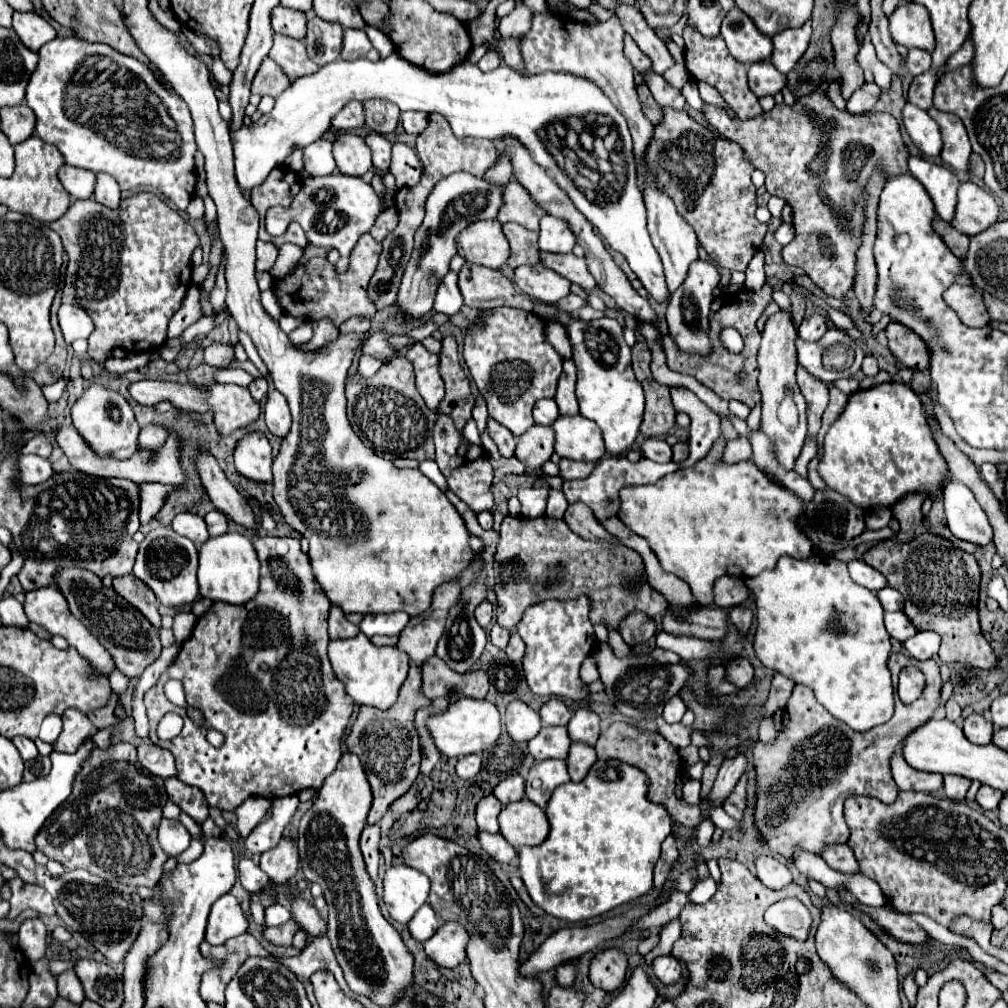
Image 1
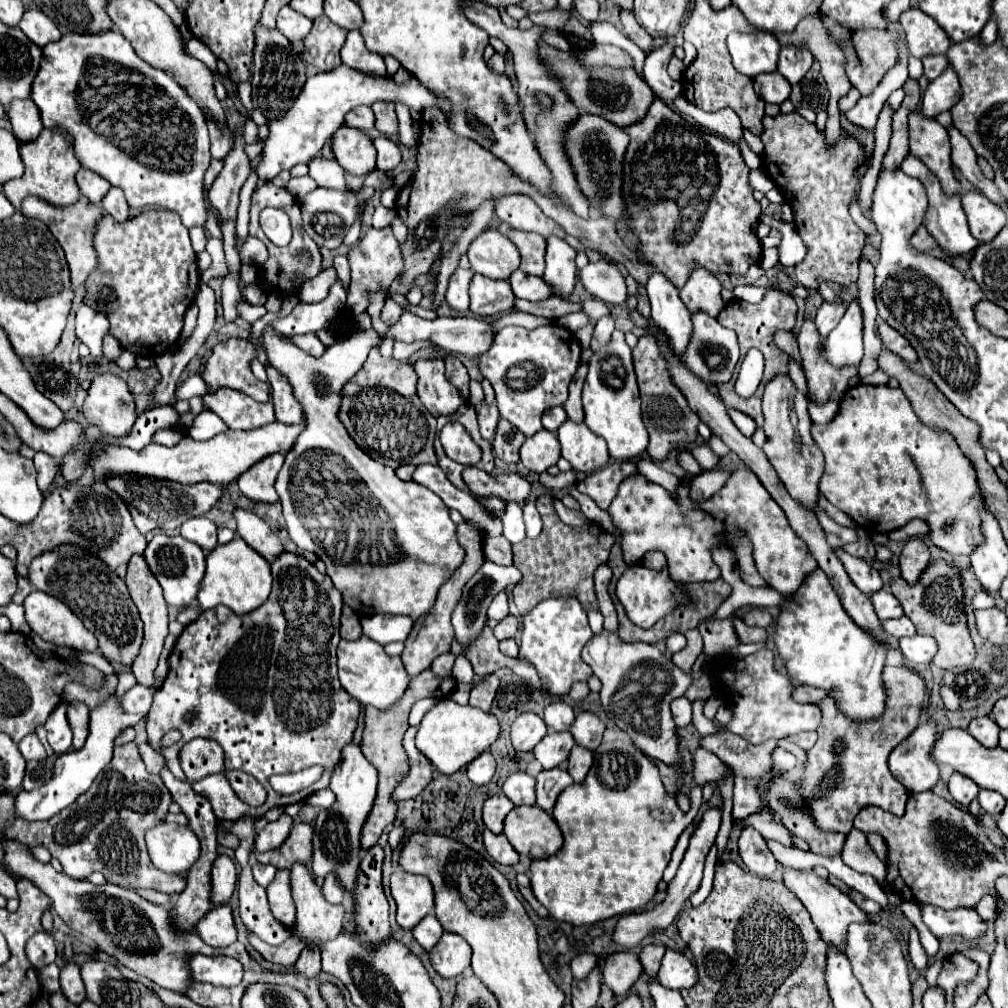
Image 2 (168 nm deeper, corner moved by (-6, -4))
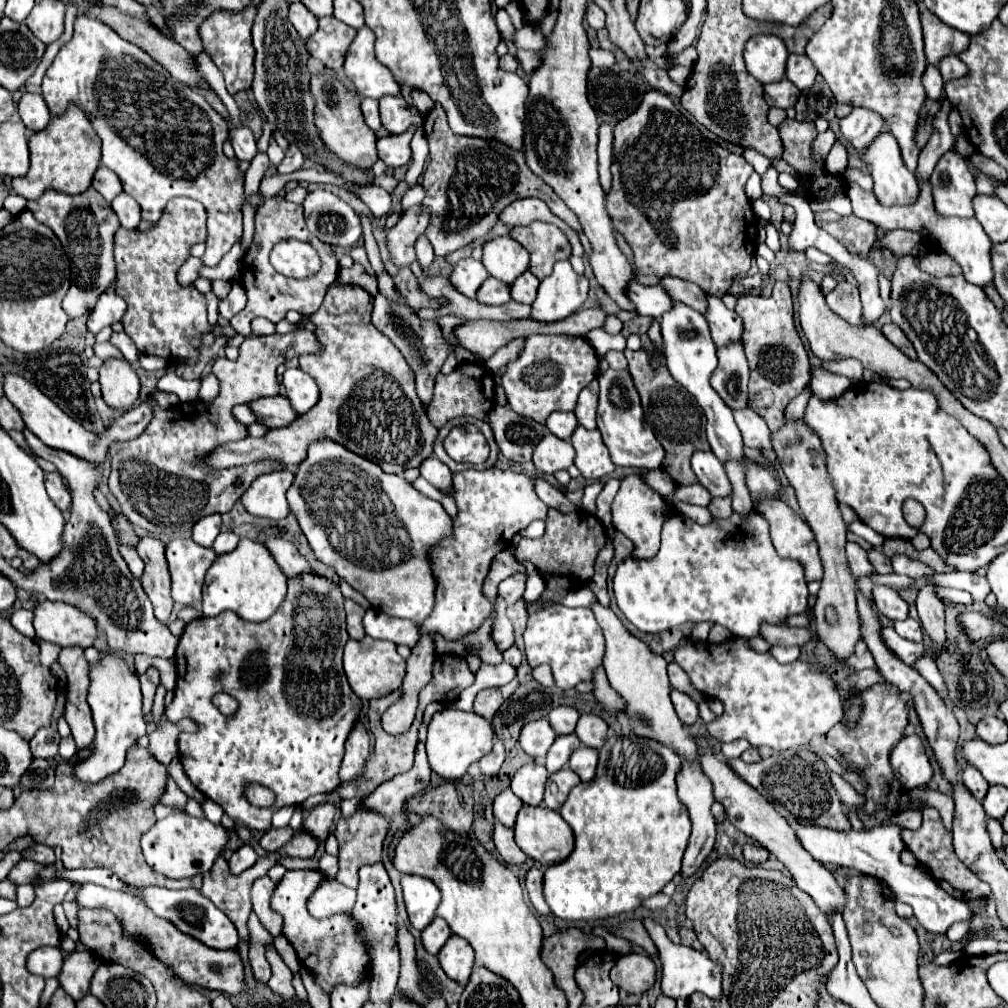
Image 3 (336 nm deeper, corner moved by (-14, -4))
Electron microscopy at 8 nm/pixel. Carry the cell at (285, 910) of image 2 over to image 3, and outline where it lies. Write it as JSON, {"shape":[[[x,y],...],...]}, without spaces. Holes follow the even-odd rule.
{"shape":[[[288,871],[282,881],[276,885],[274,895],[272,895],[272,909],[276,909],[276,913],[282,915],[284,919],[284,937],[294,945],[300,961],[304,967],[308,967],[314,975],[316,981],[324,987],[324,991],[332,991],[332,985],[338,983],[346,983],[346,985],[354,985],[360,983],[366,975],[368,975],[368,963],[370,957],[364,949],[364,945],[360,943],[360,939],[356,937],[356,921],[352,921],[350,917],[330,917],[330,919],[314,919],[308,911],[306,911],[306,901],[310,897],[310,893],[316,889],[318,881],[322,881],[324,875],[320,871]]]}

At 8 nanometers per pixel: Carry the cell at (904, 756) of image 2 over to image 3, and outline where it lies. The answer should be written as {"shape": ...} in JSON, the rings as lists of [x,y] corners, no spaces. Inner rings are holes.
{"shape":[[[918,735],[904,737],[892,749],[890,763],[892,763],[892,769],[896,773],[896,779],[902,783],[904,789],[926,787],[934,775],[930,757],[926,753],[926,747],[918,739]]]}

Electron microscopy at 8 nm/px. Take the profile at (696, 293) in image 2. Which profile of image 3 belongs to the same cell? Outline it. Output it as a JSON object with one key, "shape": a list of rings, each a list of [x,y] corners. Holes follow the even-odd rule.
{"shape":[[[706,293],[706,321],[712,333],[712,339],[716,345],[724,345],[728,341],[740,341],[740,333],[742,333],[742,321],[738,319],[738,315],[734,311],[730,311],[720,297]]]}

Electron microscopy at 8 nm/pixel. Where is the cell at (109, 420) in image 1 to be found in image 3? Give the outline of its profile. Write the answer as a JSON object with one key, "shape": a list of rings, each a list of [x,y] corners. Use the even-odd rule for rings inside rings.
{"shape":[[[108,359],[100,367],[102,399],[116,411],[130,409],[140,393],[140,383],[134,367],[128,361]]]}

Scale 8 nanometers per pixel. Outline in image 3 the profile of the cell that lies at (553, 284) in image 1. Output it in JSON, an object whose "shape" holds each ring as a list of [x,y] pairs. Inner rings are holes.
{"shape":[[[524,271],[524,273],[514,281],[514,287],[512,287],[512,297],[514,297],[514,301],[518,301],[518,303],[534,303],[538,285],[540,285],[540,279],[538,279],[536,275],[532,275],[530,271]]]}

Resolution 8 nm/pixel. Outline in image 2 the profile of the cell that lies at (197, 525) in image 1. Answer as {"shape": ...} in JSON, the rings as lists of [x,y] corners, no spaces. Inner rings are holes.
{"shape":[[[206,517],[184,521],[182,537],[200,545],[204,551],[212,551],[212,547],[218,545],[216,543],[216,525]]]}

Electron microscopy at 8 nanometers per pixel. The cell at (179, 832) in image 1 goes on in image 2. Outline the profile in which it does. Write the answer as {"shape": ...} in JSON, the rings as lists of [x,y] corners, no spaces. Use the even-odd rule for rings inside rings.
{"shape":[[[160,823],[148,829],[146,849],[152,865],[176,875],[188,871],[200,857],[200,841],[188,825]]]}

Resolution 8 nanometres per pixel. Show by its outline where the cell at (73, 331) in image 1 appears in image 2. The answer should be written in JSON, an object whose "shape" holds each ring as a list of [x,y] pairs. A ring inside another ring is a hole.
{"shape":[[[80,305],[76,313],[76,335],[78,339],[90,347],[90,357],[94,363],[100,363],[102,353],[102,337],[108,331],[108,317],[100,311],[90,309],[88,305]]]}

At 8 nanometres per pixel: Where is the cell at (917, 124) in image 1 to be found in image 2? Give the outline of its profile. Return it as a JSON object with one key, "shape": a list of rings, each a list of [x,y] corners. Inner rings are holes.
{"shape":[[[920,113],[910,115],[910,153],[916,155],[940,181],[944,195],[960,195],[962,185],[954,173],[950,159],[948,131]]]}

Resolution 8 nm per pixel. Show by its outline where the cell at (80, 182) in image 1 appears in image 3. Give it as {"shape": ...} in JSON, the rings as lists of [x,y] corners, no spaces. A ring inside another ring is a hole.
{"shape":[[[100,165],[96,175],[94,175],[94,181],[92,181],[92,187],[102,195],[106,197],[108,201],[112,201],[118,193],[122,193],[122,183],[120,179],[116,177],[116,173],[108,171],[108,167]]]}

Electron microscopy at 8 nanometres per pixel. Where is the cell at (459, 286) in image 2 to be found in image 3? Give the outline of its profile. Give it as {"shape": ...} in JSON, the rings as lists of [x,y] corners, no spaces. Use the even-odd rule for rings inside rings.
{"shape":[[[468,257],[468,259],[460,259],[456,263],[456,267],[452,269],[450,281],[462,295],[476,299],[476,291],[484,283],[486,277],[488,277],[488,271],[484,269],[484,265],[480,261],[474,261]]]}

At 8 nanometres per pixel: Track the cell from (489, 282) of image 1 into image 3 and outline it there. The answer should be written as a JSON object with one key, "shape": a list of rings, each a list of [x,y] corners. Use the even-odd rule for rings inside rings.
{"shape":[[[488,277],[478,289],[478,301],[484,305],[504,305],[506,301],[510,301],[510,285],[500,279]]]}

